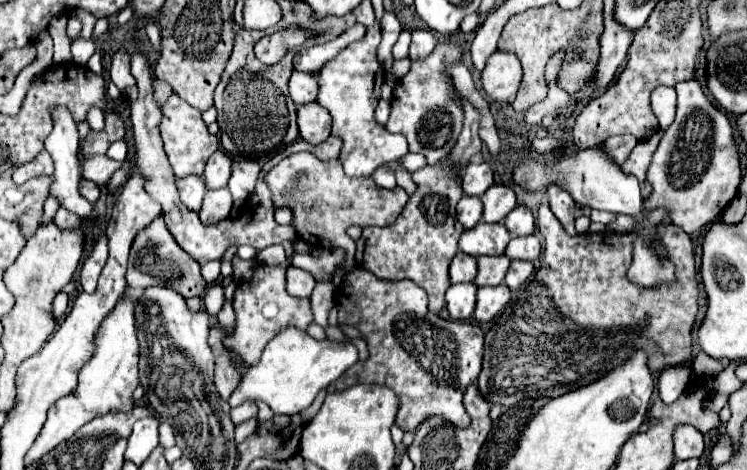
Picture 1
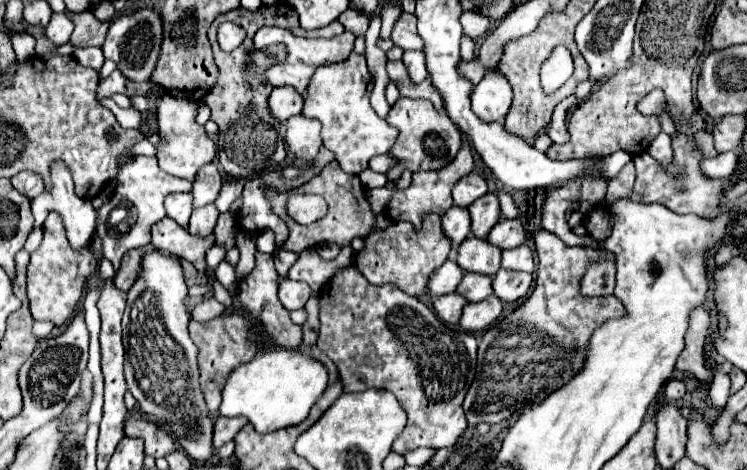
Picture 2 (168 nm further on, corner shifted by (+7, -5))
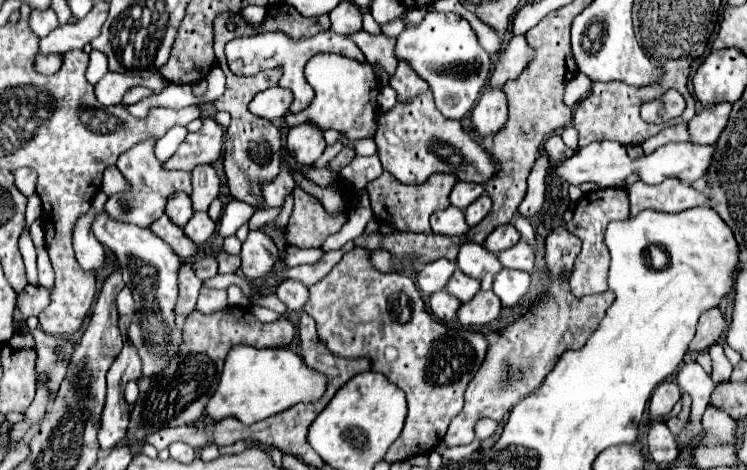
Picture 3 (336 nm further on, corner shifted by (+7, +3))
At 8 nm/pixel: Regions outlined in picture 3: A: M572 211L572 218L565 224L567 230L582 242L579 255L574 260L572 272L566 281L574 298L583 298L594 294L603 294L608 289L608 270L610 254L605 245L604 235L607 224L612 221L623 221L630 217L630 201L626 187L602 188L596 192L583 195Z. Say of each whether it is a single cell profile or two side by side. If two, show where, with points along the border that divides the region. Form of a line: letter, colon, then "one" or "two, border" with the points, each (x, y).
A: one

